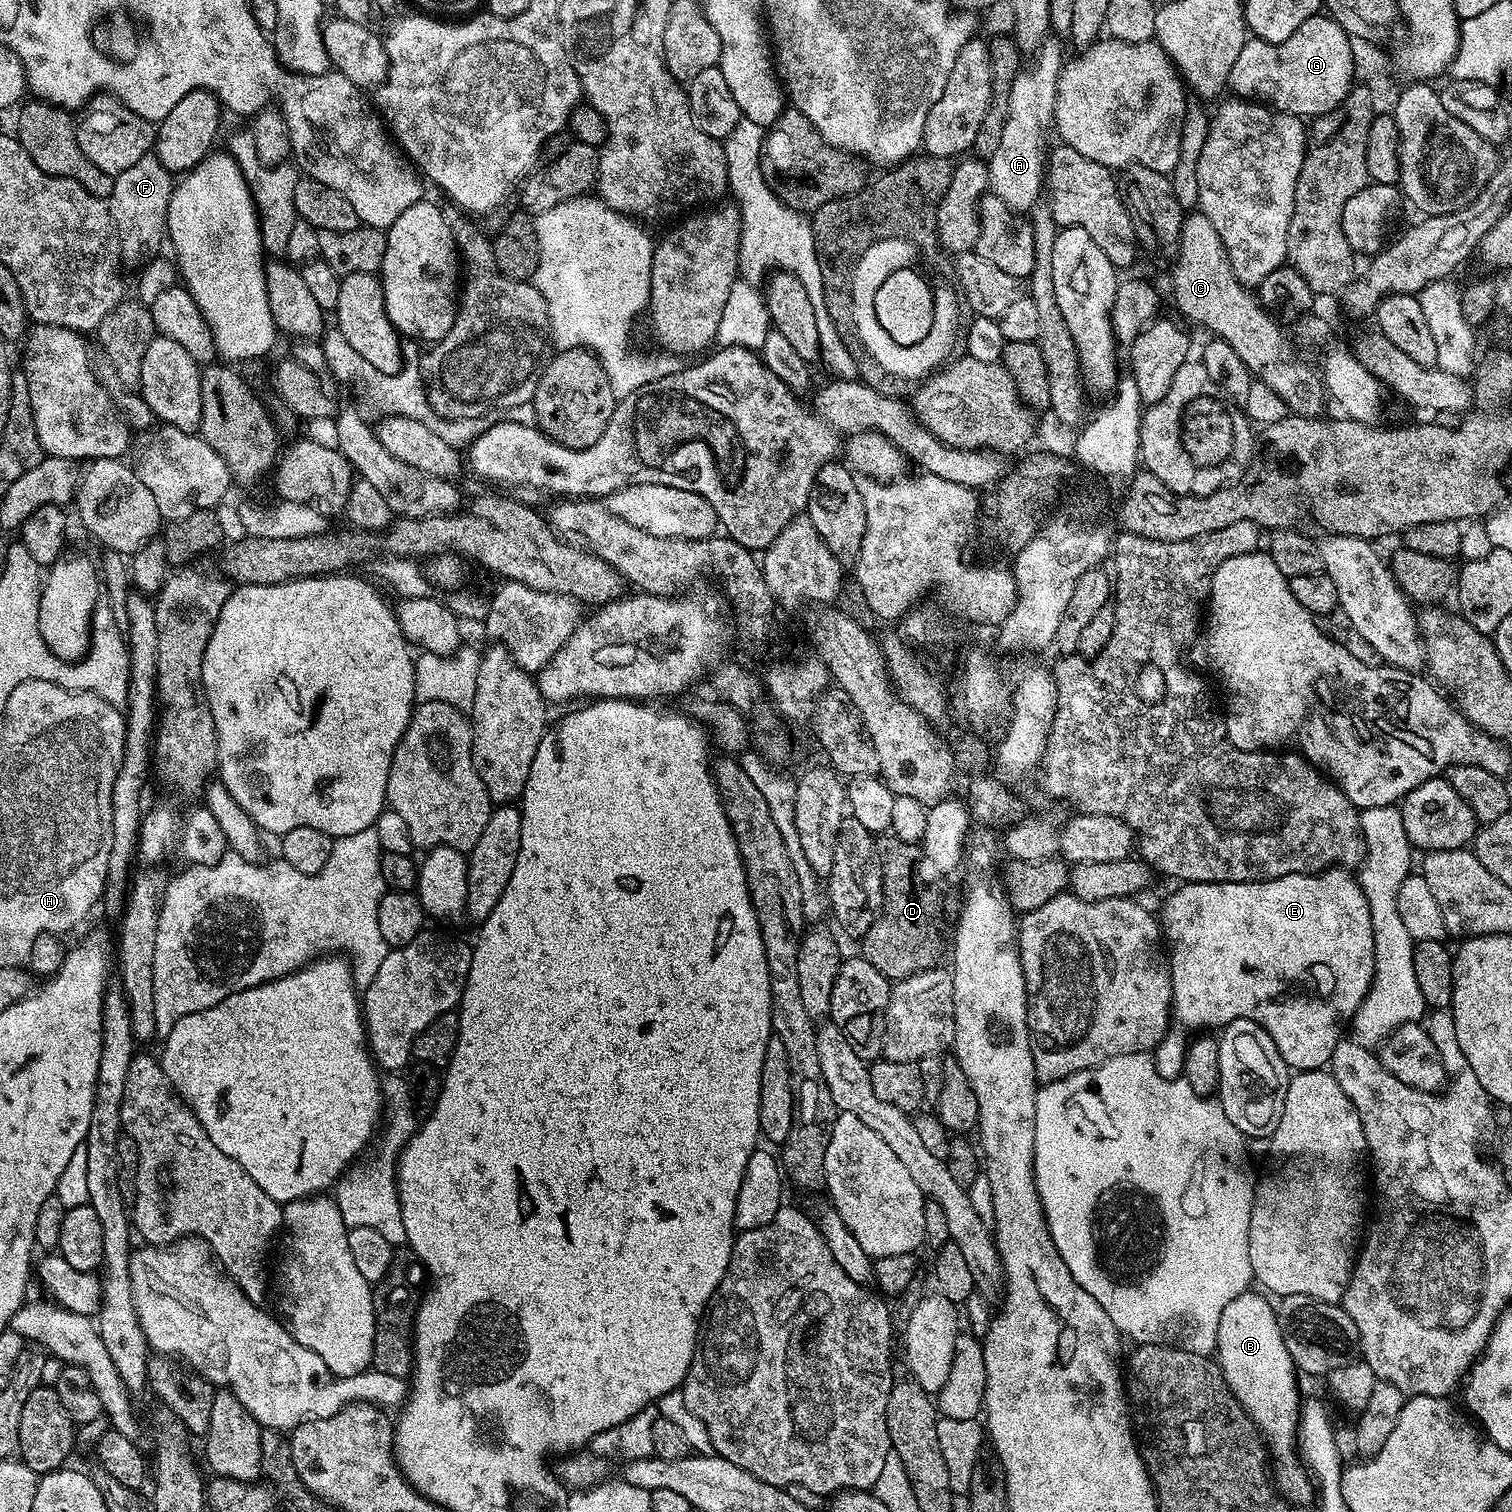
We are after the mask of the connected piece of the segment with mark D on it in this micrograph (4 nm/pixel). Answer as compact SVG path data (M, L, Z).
M893 834L877 835L875 842L882 870L884 906L859 941L858 952L874 970L895 982L937 967L941 963L940 955L946 952L946 936L940 933L939 898L916 877L916 863L922 860L921 845L900 841Z

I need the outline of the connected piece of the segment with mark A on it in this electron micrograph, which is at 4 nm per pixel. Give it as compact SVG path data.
M1046 38L1040 43L1031 57L1032 65L1029 68L1027 65L1018 78L1014 78L1002 142L992 159L987 161L991 195L1002 198L1006 206L1021 214L1035 209L1041 203L1046 188L1048 128L1050 132L1056 115L1056 79L1066 63L1066 55L1060 49L1059 42L1052 39L1056 38Z

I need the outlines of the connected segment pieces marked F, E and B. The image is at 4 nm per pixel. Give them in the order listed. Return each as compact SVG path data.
M154 154L138 158L130 170L122 170L122 174L114 177L114 190L106 203L116 228L116 237L120 240L120 255L125 265L143 265L159 253L156 251L160 243L165 243L168 231L168 207L173 187L173 173L168 172Z
M1347 867L1326 868L1322 872L1306 874L1286 874L1273 880L1251 880L1250 882L1226 882L1225 884L1190 884L1181 883L1177 892L1168 896L1164 904L1164 913L1158 919L1162 925L1162 936L1166 941L1168 957L1168 973L1172 979L1171 1015L1184 1028L1192 1030L1220 1030L1224 1025L1235 1020L1253 1020L1260 1024L1274 1038L1274 1046L1278 1046L1278 1054L1296 1072L1315 1072L1323 1069L1334 1054L1334 1046L1342 1039L1346 1022L1364 1001L1368 987L1372 984L1373 974L1373 930L1370 922L1369 906L1360 889L1359 879L1352 876Z
M1249 1290L1238 1294L1238 1298L1230 1298L1226 1310L1222 1310L1222 1318L1218 1318L1215 1355L1228 1388L1264 1437L1280 1494L1293 1505L1308 1504L1311 1500L1313 1503L1318 1492L1313 1477L1298 1455L1302 1407L1302 1395L1296 1385L1298 1369L1290 1358L1290 1350L1286 1350L1286 1342L1282 1342L1282 1330L1278 1326L1273 1301L1255 1291Z

